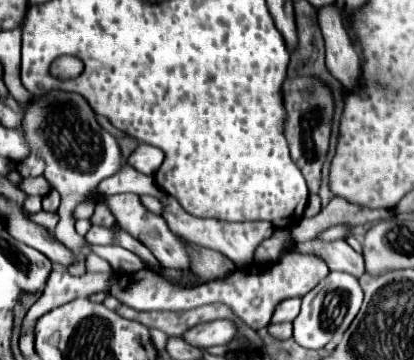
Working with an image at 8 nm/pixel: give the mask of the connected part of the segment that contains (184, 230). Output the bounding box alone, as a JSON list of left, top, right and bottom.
[161,195,274,265]

